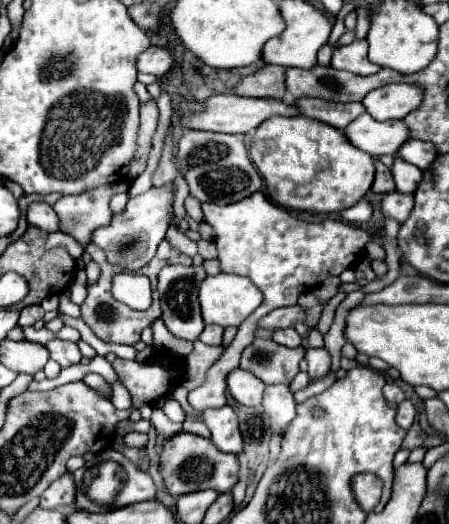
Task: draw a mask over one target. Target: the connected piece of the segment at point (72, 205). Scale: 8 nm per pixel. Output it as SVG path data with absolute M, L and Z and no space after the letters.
M104 183L100 187L82 191L78 195L64 195L56 201L54 211L60 219L60 231L76 239L86 247L92 239L92 231L108 225L112 219L110 199L116 193L126 193L128 183Z

